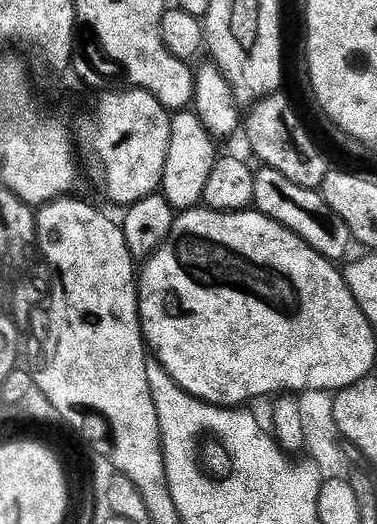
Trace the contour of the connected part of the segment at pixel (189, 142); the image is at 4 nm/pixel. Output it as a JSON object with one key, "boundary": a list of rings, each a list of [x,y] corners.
{"boundary":[[[178,111],[171,116],[168,163],[164,167],[160,189],[175,210],[193,209],[202,201],[204,187],[208,187],[208,175],[212,175],[214,163],[220,156],[219,150],[214,150],[213,140],[211,130],[197,112]]]}

